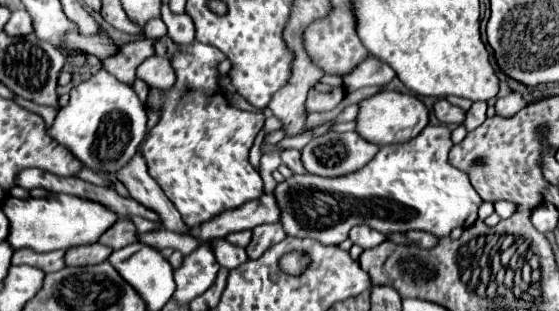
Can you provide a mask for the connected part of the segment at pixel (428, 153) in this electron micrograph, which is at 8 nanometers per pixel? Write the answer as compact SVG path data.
M428 125L418 137L400 145L384 145L378 155L360 171L344 177L318 177L318 175L292 175L284 183L278 183L274 195L282 209L282 227L292 237L310 237L324 245L338 245L348 239L348 231L354 225L370 225L380 233L402 233L410 229L428 231L436 237L450 235L454 227L470 227L478 219L478 207L482 203L476 189L464 171L448 163L448 153L452 149L450 129L446 125Z

